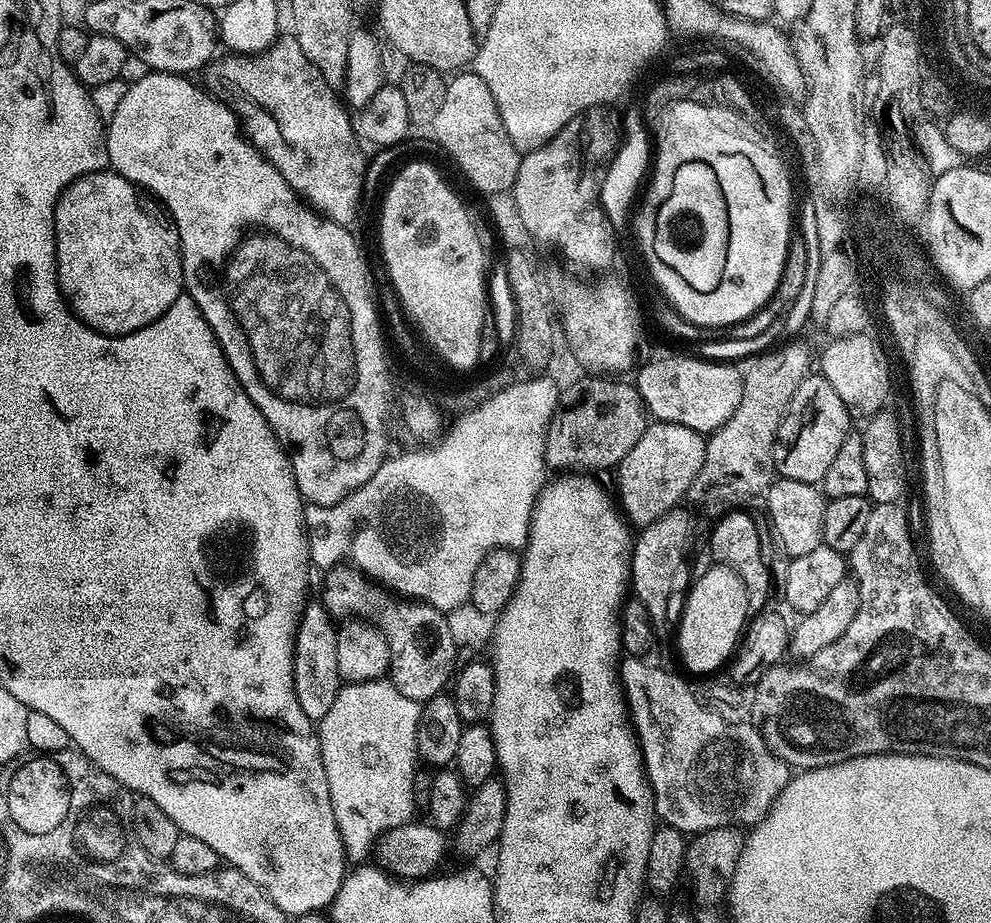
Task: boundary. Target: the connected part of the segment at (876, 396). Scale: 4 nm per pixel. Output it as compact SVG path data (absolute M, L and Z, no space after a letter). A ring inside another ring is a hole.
M865 336L832 338L824 348L819 371L834 386L838 398L848 407L849 417L871 418L885 407L888 395L892 392L892 372L888 369L890 356L882 352L881 344L871 344Z

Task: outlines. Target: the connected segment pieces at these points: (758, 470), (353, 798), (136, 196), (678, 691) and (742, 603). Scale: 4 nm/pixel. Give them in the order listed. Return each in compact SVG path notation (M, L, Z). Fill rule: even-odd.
M800 344L777 347L747 361L743 369L744 393L738 410L728 421L707 437L706 462L690 486L687 499L696 504L707 500L744 500L747 496L763 497L777 479L774 466L774 442L780 419L788 408L794 390L809 375L808 352ZM748 367L748 368L747 368Z
M387 679L371 680L370 682L362 682L361 684L345 683L341 687L338 698L334 698L334 706L330 706L330 711L327 712L326 718L322 718L318 722L318 735L320 738L320 753L322 754L322 762L326 770L326 782L330 786L330 802L334 806L334 818L338 822L340 837L344 842L344 850L347 859L352 862L364 862L368 855L373 855L374 849L377 847L378 841L385 833L391 831L392 828L397 828L403 824L409 823L413 819L412 816L418 808L418 801L412 786L412 767L418 764L420 760L420 751L418 750L418 742L416 741L416 727L420 721L421 705L415 700L406 698L406 694L393 686Z
M91 172L75 180L60 196L54 214L56 277L60 293L83 324L105 336L125 336L150 326L182 294L184 271L180 265L180 235L171 216L151 195L145 194L117 172Z
M625 655L618 664L618 677L630 723L644 758L644 774L656 798L657 817L667 827L685 834L697 834L716 827L735 826L744 830L760 825L785 792L790 781L790 766L772 753L759 728L748 722L732 724L723 720L697 698L693 685L648 662L639 656Z
M713 563L700 577L691 581L690 587L683 597L684 613L680 616L680 656L684 664L692 672L712 672L729 663L730 657L737 651L742 633L749 619L746 586L742 586L742 578L734 574L724 564Z

